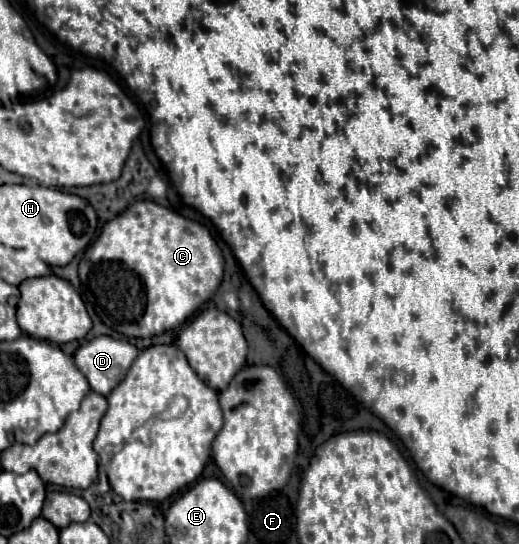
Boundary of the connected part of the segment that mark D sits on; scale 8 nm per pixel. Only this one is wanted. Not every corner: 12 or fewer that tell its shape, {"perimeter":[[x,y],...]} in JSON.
{"perimeter":[[99,336],[75,354],[91,390],[109,396],[139,350]]}

